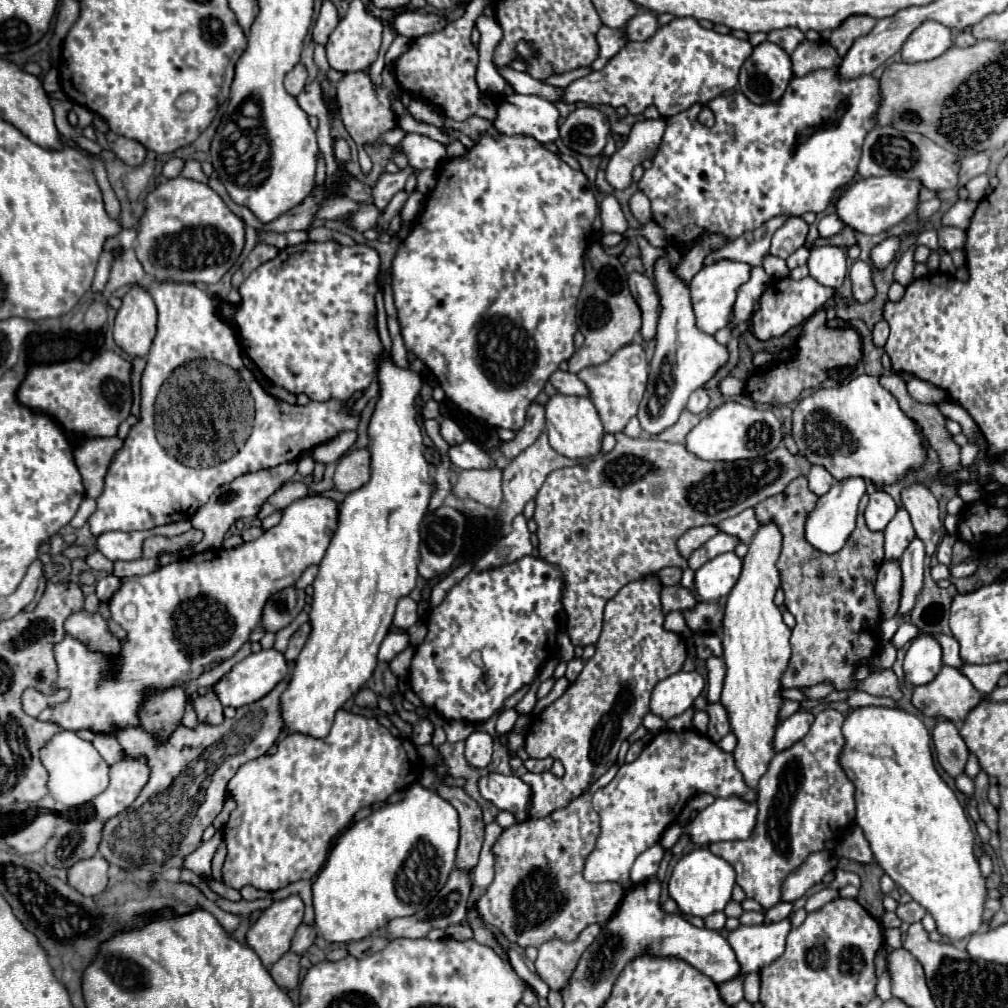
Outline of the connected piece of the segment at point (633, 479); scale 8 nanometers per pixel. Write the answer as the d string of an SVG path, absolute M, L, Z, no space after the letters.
M623 433L615 435L617 437L617 445L613 451L589 461L589 463L583 463L583 465L573 465L573 467L565 467L565 469L559 469L559 471L553 471L547 481L543 483L543 487L539 489L537 497L535 497L535 523L537 523L537 537L539 537L539 557L551 565L555 565L559 571L561 571L561 577L563 577L563 595L561 595L561 603L563 603L563 609L567 613L567 633L569 633L569 639L573 645L579 645L579 647L587 647L587 645L595 645L599 635L601 635L601 621L603 621L603 607L609 599L613 599L617 595L617 591L621 587L625 587L627 583L631 581L637 581L639 577L647 575L647 573L657 573L659 569L663 567L679 567L679 569L687 569L687 561L673 561L675 559L681 559L679 555L679 549L677 549L677 541L679 537L691 529L691 527L697 527L697 525L717 525L721 523L723 519L727 517L733 517L749 507L755 507L757 503L761 503L763 499L771 497L771 495L777 495L781 493L789 481L793 481L795 477L799 475L805 475L807 469L811 467L811 463L803 457L803 455L791 455L783 445L777 447L775 451L763 455L763 457L755 457L755 459L745 459L745 461L735 461L735 463L707 463L705 459L699 459L697 455L691 455L691 451L687 451L687 447L679 445L679 443L665 443L665 441L655 441L655 439L645 439L645 437L639 437L639 439L631 439L631 437L625 437Z

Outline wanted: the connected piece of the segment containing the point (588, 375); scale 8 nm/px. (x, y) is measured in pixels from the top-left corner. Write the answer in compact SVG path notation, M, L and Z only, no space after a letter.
M639 341L623 345L619 351L615 351L611 355L609 361L595 365L595 367L585 367L583 371L579 371L577 377L589 387L591 401L595 403L607 433L623 431L627 421L637 415L639 403L643 399L643 393L645 393L647 375L649 375L649 361L647 361L643 345Z

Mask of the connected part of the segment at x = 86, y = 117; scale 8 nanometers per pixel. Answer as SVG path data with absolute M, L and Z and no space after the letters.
M74 103L73 110L75 111L78 117L78 126L85 128L92 124L94 114L92 111L89 111L87 107Z

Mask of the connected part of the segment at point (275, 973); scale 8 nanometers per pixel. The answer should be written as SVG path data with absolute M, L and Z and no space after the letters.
M287 951L277 963L271 965L269 973L275 979L275 983L283 989L295 989L299 983L299 955L293 951Z

